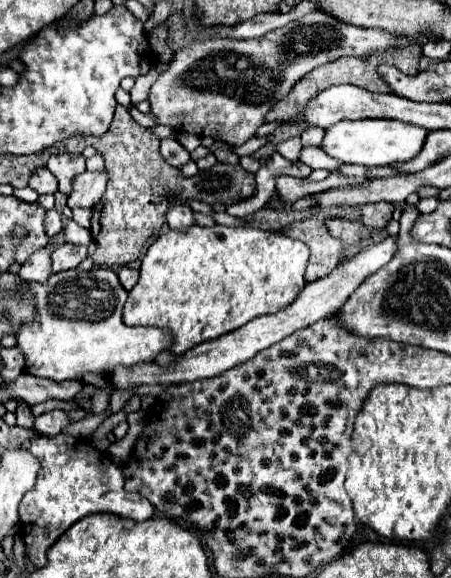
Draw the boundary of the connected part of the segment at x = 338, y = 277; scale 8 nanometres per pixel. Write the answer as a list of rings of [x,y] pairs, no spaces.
[[[388,237],[378,245],[372,245],[370,249],[358,253],[352,261],[348,261],[342,267],[336,267],[326,279],[318,279],[312,283],[306,283],[306,287],[302,289],[302,293],[298,295],[298,299],[288,305],[286,309],[274,313],[274,315],[262,315],[256,317],[254,321],[246,323],[244,327],[226,333],[218,339],[212,341],[204,341],[192,349],[188,349],[184,355],[180,355],[176,361],[172,361],[166,367],[160,367],[156,363],[138,363],[134,367],[116,367],[110,373],[110,381],[118,387],[118,389],[128,389],[132,385],[170,385],[170,383],[186,383],[186,381],[198,381],[198,379],[208,379],[208,377],[216,377],[224,371],[228,371],[230,367],[244,363],[248,359],[252,359],[258,351],[270,347],[272,343],[278,343],[280,339],[284,339],[286,335],[292,335],[294,331],[308,327],[310,323],[316,323],[318,319],[324,319],[326,315],[338,311],[346,299],[354,293],[354,289],[362,283],[362,279],[366,279],[366,275],[378,271],[380,267],[384,267],[396,251],[396,237]]]

